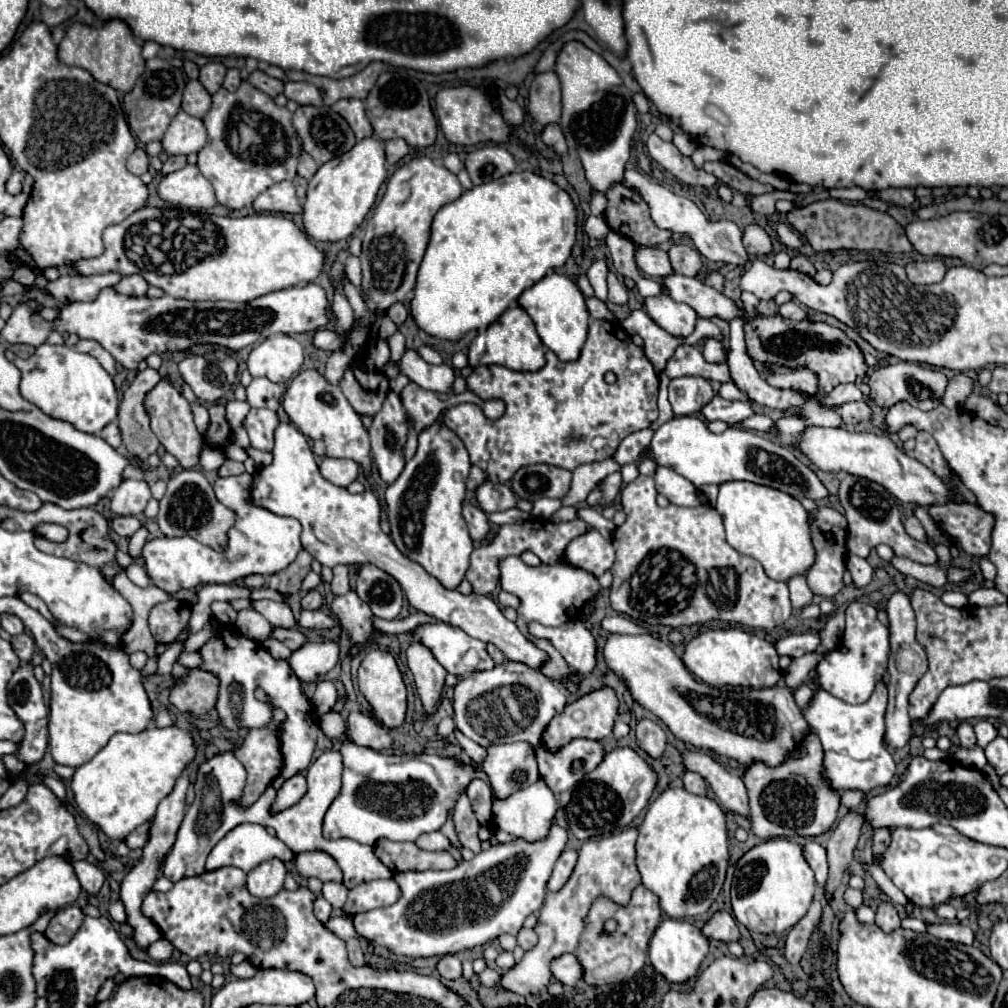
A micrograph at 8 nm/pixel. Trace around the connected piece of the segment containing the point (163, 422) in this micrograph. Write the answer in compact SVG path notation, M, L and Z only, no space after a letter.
M161 377L161 381L145 395L145 409L147 409L149 421L151 421L151 431L157 435L157 439L161 441L165 451L171 453L173 457L177 457L183 469L193 469L199 463L203 437L193 423L193 413L191 413L189 401L181 395L181 391L177 387L173 387L173 381L169 377Z

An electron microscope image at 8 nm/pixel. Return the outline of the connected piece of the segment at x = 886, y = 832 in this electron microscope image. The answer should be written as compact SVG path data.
M877 829L873 835L873 855L879 857L891 841L891 829Z

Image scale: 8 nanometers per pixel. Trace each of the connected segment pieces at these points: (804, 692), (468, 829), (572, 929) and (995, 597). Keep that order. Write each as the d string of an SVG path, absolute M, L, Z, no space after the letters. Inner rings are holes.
M801 685L799 689L795 689L795 701L801 709L805 709L805 705L809 705L811 697L813 697L813 689L809 685Z
M465 791L457 799L453 819L455 819L455 829L457 829L457 835L459 835L461 843L463 843L463 847L471 849L473 853L479 853L481 851L481 841L477 837L479 823L477 823L475 815L473 815L473 809L469 805L469 799L467 799Z
M629 827L619 835L611 835L601 841L585 841L585 845L579 849L579 861L569 881L559 891L547 893L545 897L539 921L535 925L535 931L539 933L539 943L533 949L525 951L523 959L515 963L509 971L501 973L501 979L495 983L499 991L527 997L547 987L553 977L549 967L551 961L561 957L563 953L577 949L585 927L585 917L589 913L591 903L597 897L609 897L617 905L629 905L633 889L641 883L641 875L635 865L635 841L637 841L635 827Z
M977 589L969 595L969 603L983 607L983 605L1003 605L1007 603L1007 595L1003 595L999 589Z

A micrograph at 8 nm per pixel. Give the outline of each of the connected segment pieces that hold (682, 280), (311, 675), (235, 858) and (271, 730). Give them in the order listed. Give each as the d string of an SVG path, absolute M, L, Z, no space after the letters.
M671 273L669 277L661 277L661 283L673 301L691 305L699 317L709 319L713 315L719 315L721 319L731 321L731 319L743 315L743 311L739 311L737 305L729 297L715 291L713 287L707 287L705 283L701 283L695 277Z
M333 641L323 643L305 643L301 649L293 651L287 659L293 675L301 683L317 681L321 675L331 671L339 661L339 647Z
M241 823L237 825L237 829L231 829L209 853L207 857L207 871L213 869L221 869L221 867L239 867L241 871L249 873L251 869L255 869L259 863L263 861L271 861L271 859L281 859L281 861L291 861L293 855L289 849L285 849L285 843L273 835L269 835L265 831L263 825L255 825L255 823Z
M273 709L273 721L265 729L251 729L245 743L235 749L237 759L245 765L249 777L245 785L243 805L251 805L259 799L265 787L281 773L283 757L279 751L277 727L285 719L281 709Z

